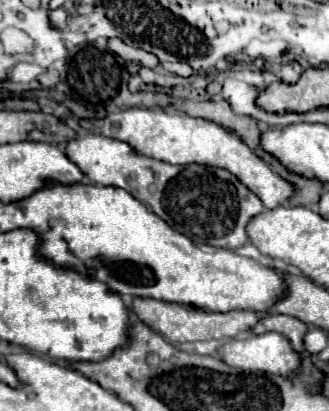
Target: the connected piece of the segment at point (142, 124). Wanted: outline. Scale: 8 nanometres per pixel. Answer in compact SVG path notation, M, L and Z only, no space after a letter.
M128 108L106 116L102 134L130 144L136 154L152 156L170 164L204 164L212 168L224 168L234 174L248 190L252 190L262 200L264 208L276 208L282 202L288 202L292 196L292 184L280 180L280 176L276 176L258 156L252 156L252 150L242 140L236 140L232 132L224 132L224 128L208 120L184 114L168 114L162 108Z

